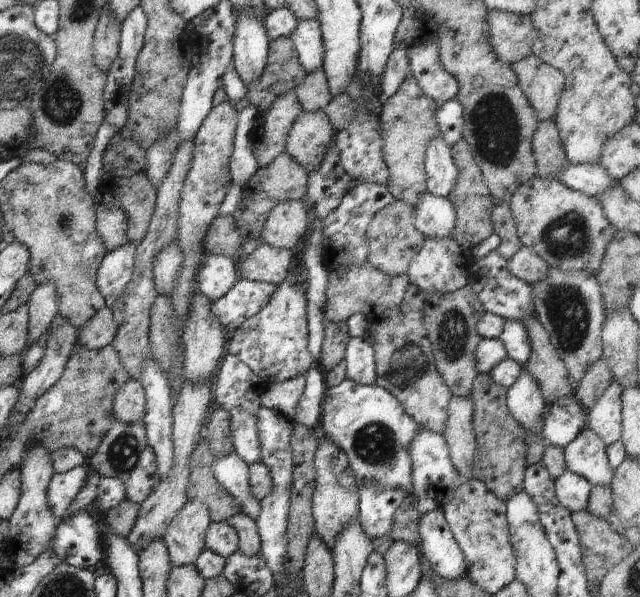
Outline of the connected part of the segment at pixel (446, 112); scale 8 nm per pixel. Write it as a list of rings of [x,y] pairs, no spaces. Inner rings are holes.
[[[455,98],[438,105],[436,120],[441,137],[452,148],[463,139],[463,108]]]

